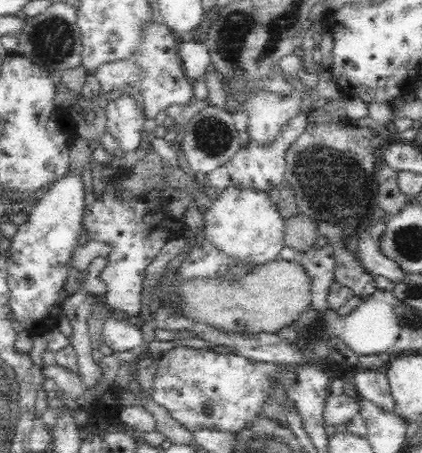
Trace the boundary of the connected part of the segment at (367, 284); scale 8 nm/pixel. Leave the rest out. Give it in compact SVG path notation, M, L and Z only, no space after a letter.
M342 245L337 256L338 267L334 274L337 285L351 288L353 296L356 296L361 301L366 300L366 297L370 296L375 289L372 276L362 272L355 265L353 256L350 252L345 252Z

